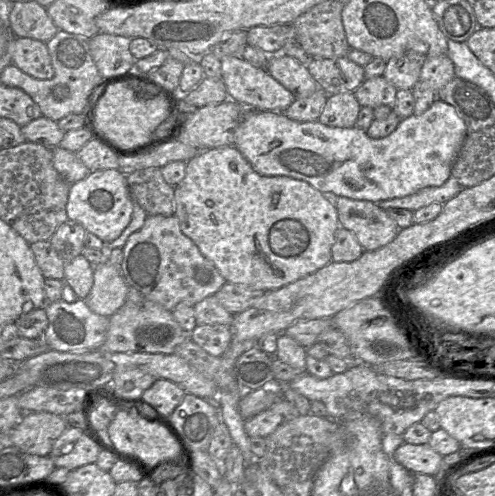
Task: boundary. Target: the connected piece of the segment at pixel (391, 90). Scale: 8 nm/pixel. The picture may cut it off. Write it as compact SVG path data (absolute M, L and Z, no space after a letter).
M382 75L366 78L353 91L353 94L361 107L368 106L376 108L381 105L386 105L392 109L395 104L397 90Z

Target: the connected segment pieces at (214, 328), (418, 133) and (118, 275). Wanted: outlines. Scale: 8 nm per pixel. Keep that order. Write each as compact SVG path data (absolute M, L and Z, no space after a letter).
M197 324L189 338L208 354L222 357L230 346L232 333L227 325Z
M435 99L433 104L421 115L411 115L401 119L399 125L390 135L380 139L370 138L367 133L358 128L331 127L319 121L299 122L288 118L283 112L271 112L261 110L249 110L243 113L242 118L234 131L233 145L241 152L252 168L264 176L288 176L294 179L303 180L312 187L322 192L324 195L343 196L354 200L366 200L379 203L384 200L402 198L414 194L426 187L440 187L451 176L451 169L456 161L461 146L465 140L466 127L462 118L457 114L455 108L440 99Z
M109 261L93 265L93 286L84 299L88 308L101 316L110 317L126 302L128 284L120 268Z

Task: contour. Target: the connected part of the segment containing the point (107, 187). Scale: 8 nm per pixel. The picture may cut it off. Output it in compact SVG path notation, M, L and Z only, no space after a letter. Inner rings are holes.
M118 170L95 171L70 186L66 205L68 220L81 225L103 243L110 243L122 234L131 221L132 210L126 176Z

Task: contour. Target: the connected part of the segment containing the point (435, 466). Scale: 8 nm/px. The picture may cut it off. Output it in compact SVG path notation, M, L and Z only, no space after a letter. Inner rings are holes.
M403 443L394 454L394 459L410 473L426 475L437 474L442 457L428 444Z

